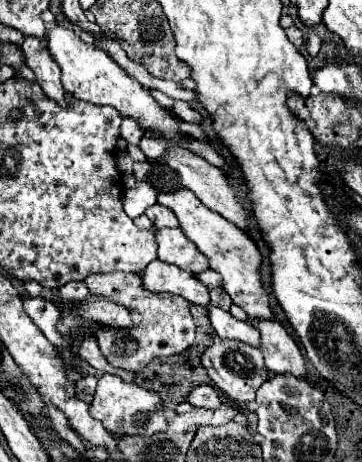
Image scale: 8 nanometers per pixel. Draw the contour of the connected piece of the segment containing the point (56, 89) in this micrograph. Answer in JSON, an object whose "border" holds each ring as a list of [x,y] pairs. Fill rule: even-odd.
{"border":[[[26,37],[22,43],[22,51],[26,57],[26,65],[34,71],[36,83],[42,87],[42,91],[62,107],[68,107],[66,91],[60,81],[60,67],[52,59],[52,55],[46,49],[46,39],[38,41],[34,37]]]}

